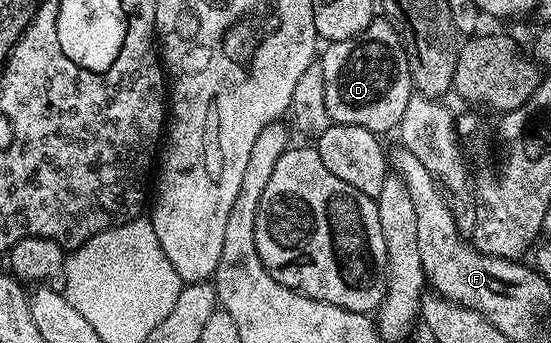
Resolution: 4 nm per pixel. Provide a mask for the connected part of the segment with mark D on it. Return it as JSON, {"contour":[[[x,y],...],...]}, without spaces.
{"contour":[[[374,19],[363,29],[355,39],[342,39],[341,41],[331,42],[327,46],[328,49],[319,54],[318,64],[322,67],[322,76],[326,78],[326,111],[330,111],[330,119],[337,125],[357,125],[358,127],[366,127],[371,133],[377,135],[385,135],[397,128],[402,119],[402,115],[406,111],[406,103],[410,103],[410,99],[414,95],[414,86],[412,83],[412,65],[408,61],[408,50],[404,41],[400,38],[400,32],[393,27],[392,22],[387,19]]]}

